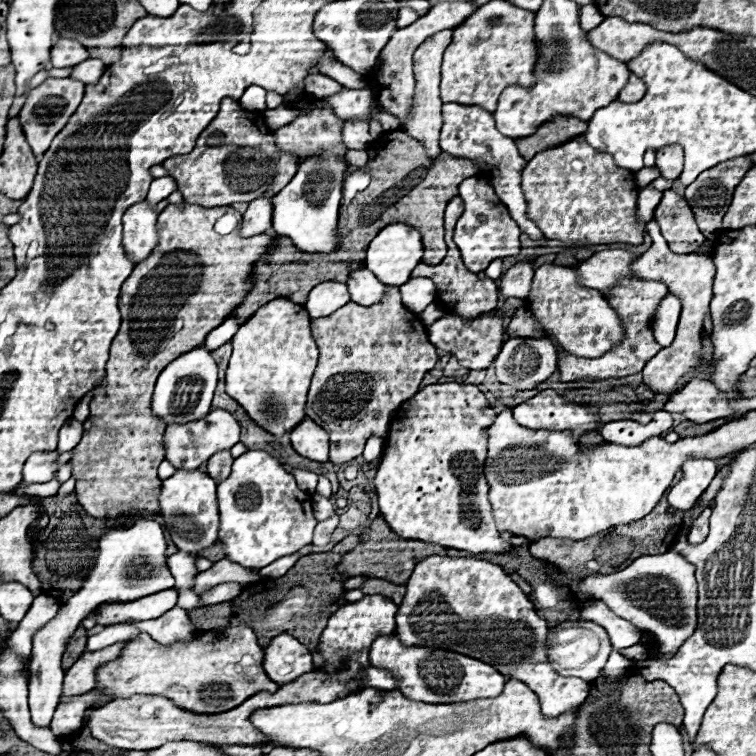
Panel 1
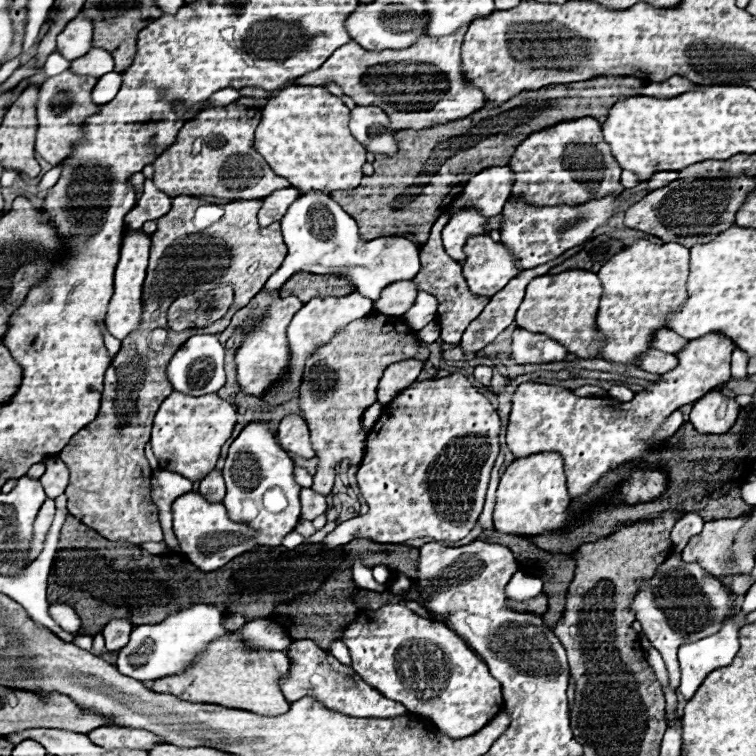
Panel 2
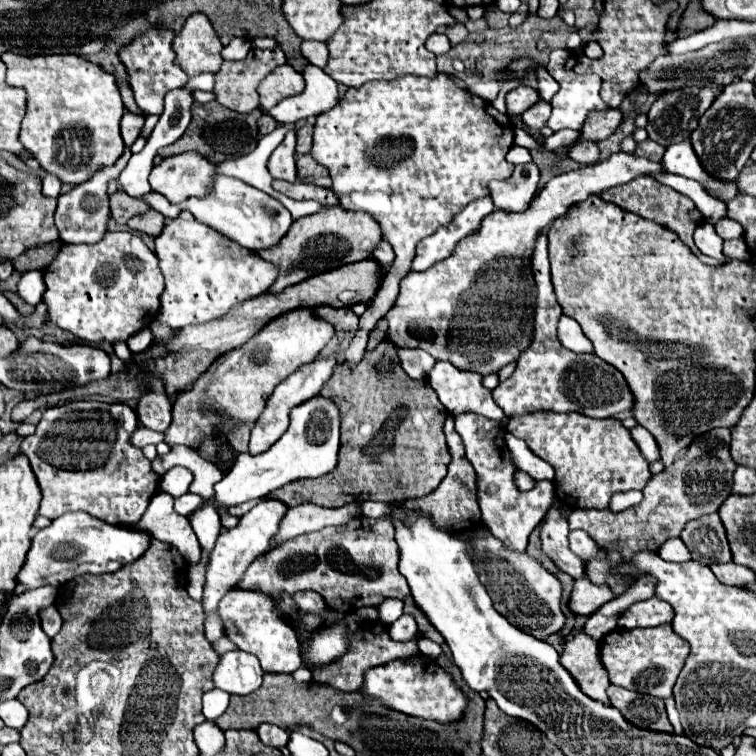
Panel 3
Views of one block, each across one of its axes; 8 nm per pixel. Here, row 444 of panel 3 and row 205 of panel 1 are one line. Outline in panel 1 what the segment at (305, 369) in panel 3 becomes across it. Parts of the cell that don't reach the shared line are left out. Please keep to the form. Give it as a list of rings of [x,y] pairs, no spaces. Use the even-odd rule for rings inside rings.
[[[258,198],[252,200],[248,210],[242,214],[242,226],[240,236],[250,238],[264,234],[272,228],[272,200],[270,198]]]

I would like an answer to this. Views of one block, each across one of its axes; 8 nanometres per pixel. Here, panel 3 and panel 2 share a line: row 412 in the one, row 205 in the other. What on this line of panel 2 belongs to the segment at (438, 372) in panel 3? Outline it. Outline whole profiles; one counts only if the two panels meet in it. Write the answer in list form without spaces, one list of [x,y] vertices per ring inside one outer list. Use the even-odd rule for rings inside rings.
[[[508,166],[484,168],[468,180],[462,194],[450,204],[450,214],[456,214],[460,206],[474,204],[484,216],[496,216],[502,212],[512,188],[512,170]]]

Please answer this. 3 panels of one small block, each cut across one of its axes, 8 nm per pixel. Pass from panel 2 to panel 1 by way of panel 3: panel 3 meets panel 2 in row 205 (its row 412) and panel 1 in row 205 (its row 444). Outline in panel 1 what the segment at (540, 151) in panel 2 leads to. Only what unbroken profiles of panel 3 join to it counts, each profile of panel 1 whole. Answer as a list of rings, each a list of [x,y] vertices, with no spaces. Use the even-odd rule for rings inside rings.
[[[576,136],[562,146],[544,150],[536,154],[528,166],[522,170],[522,186],[528,204],[528,218],[536,222],[536,226],[550,240],[562,242],[584,242],[584,244],[642,244],[644,242],[644,224],[638,222],[636,198],[638,186],[634,182],[634,172],[618,168],[614,160],[598,150],[594,150],[584,136]]]

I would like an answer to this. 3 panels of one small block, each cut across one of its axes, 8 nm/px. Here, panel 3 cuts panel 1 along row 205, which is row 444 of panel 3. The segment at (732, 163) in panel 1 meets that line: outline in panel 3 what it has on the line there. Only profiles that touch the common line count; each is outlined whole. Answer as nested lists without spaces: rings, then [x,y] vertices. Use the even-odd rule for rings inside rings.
[[[714,428],[696,438],[684,458],[676,460],[670,468],[652,476],[644,488],[644,500],[624,512],[614,514],[612,510],[586,510],[574,508],[568,516],[570,528],[588,532],[604,548],[620,548],[624,562],[638,550],[656,552],[668,538],[680,536],[688,520],[716,512],[722,502],[730,496],[732,474],[736,470],[730,458],[730,428]]]

